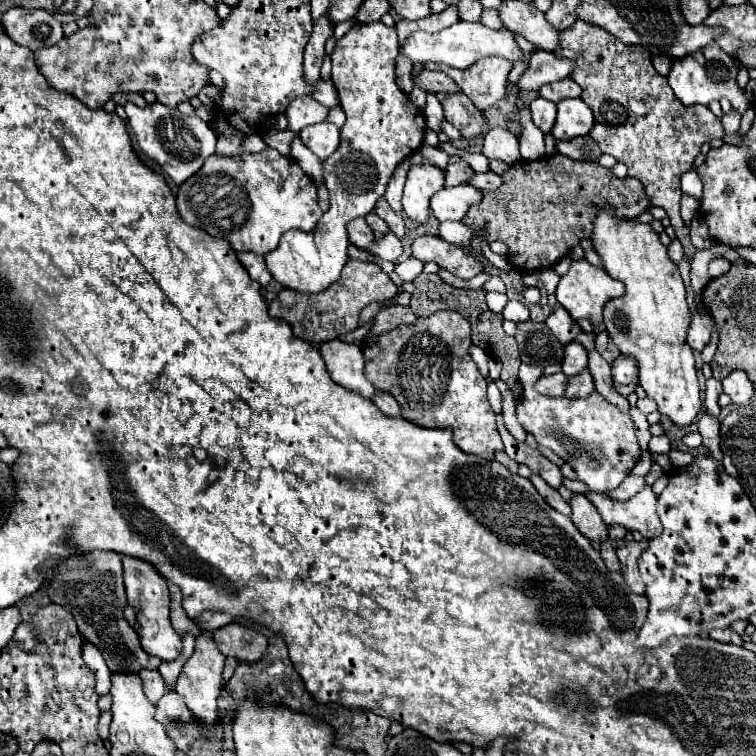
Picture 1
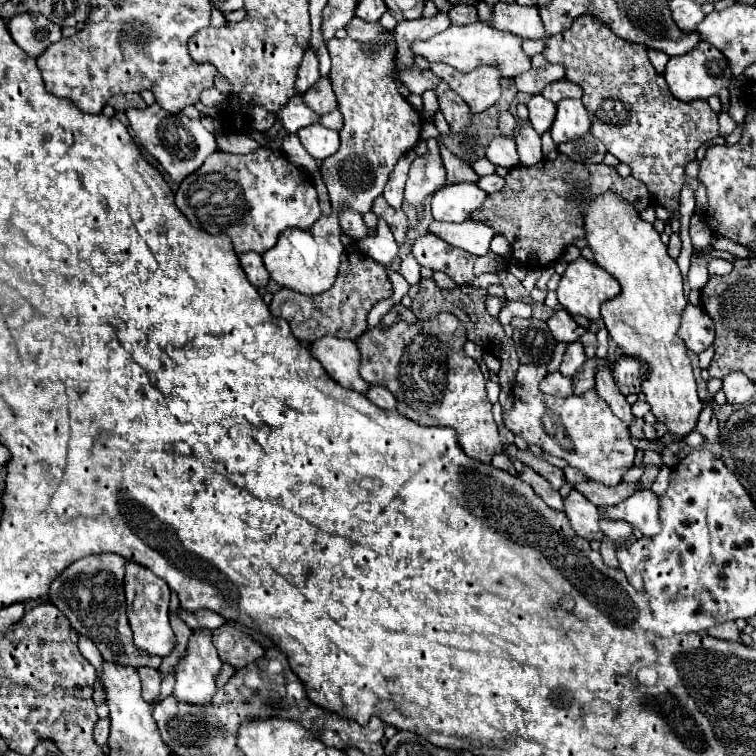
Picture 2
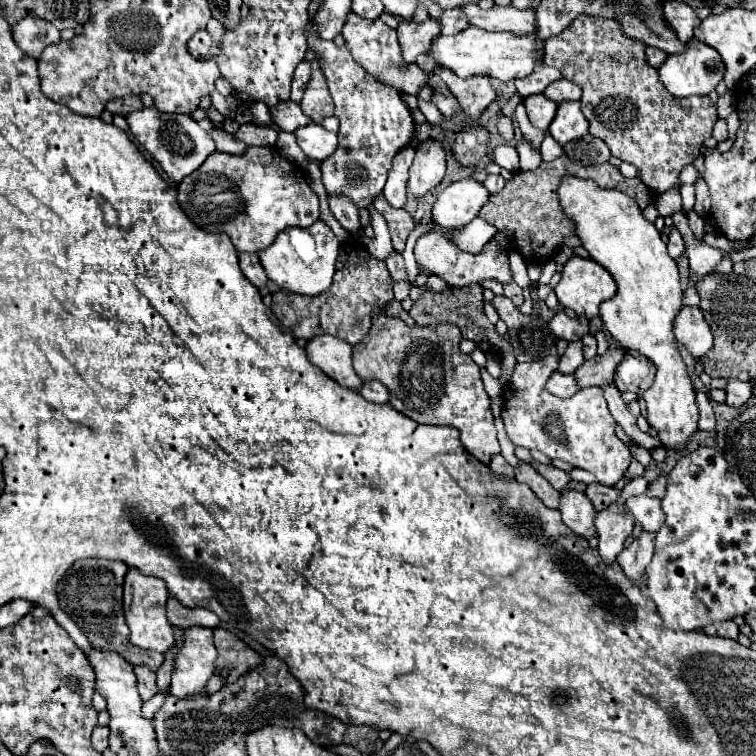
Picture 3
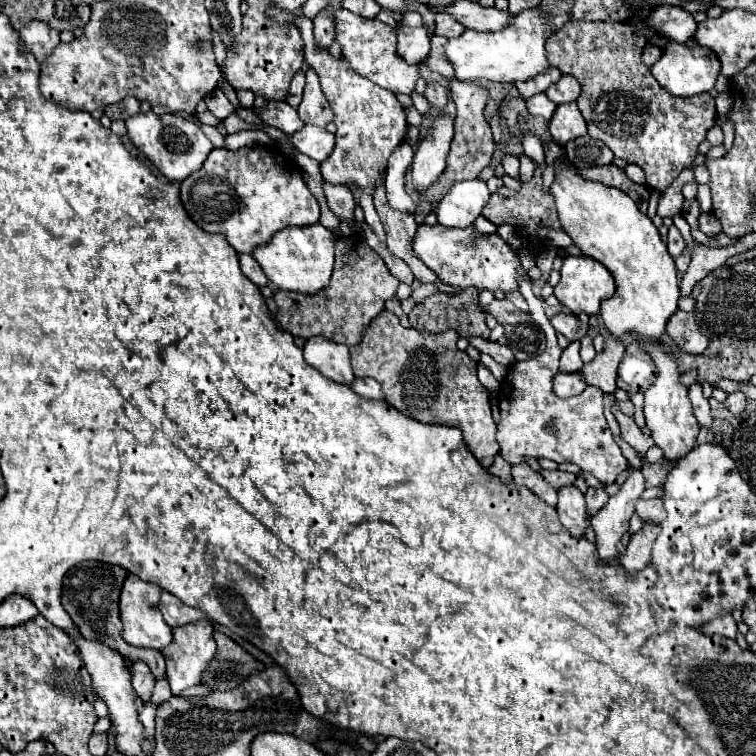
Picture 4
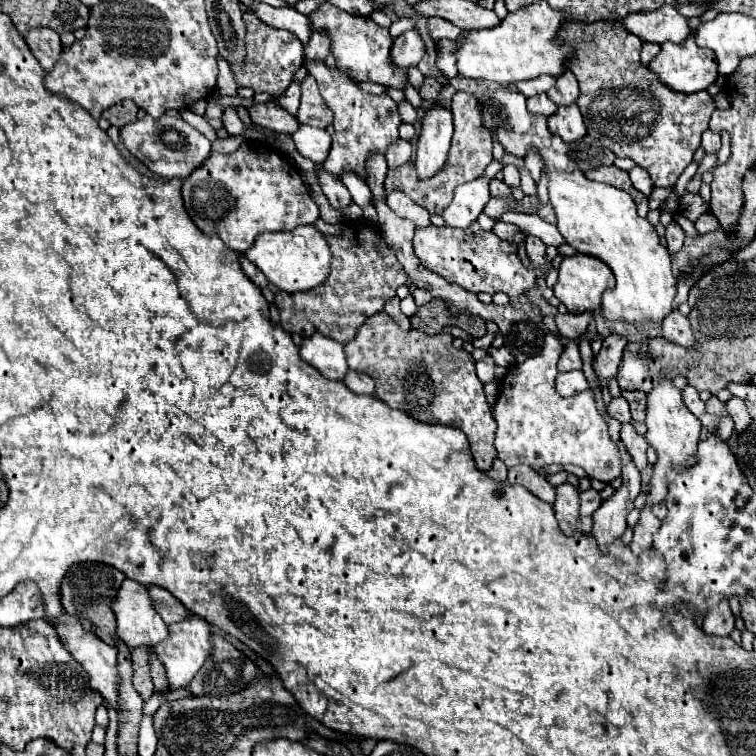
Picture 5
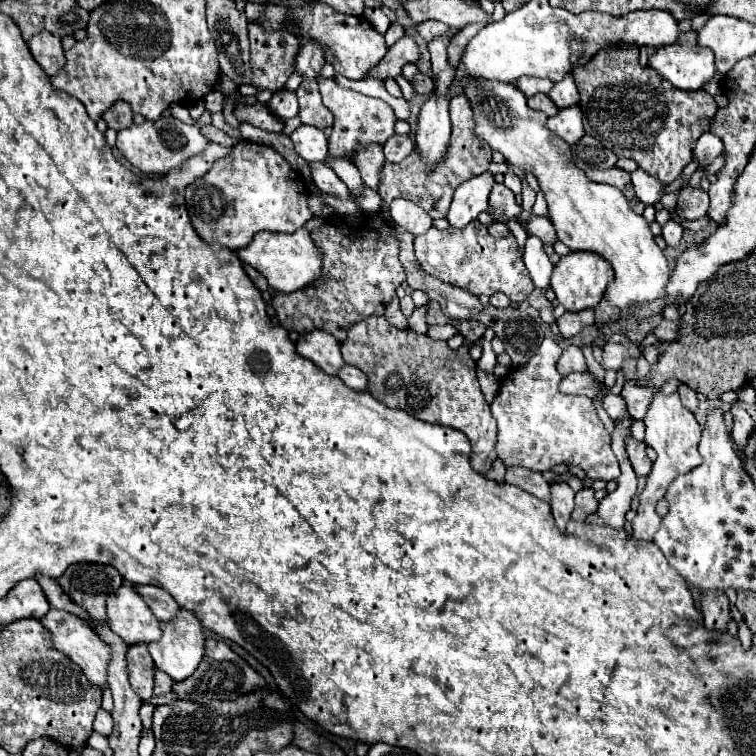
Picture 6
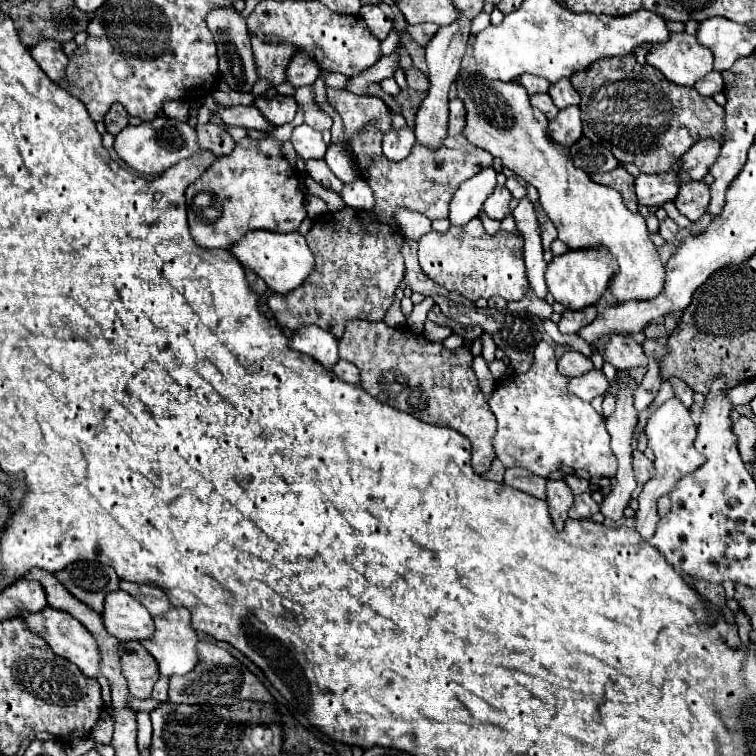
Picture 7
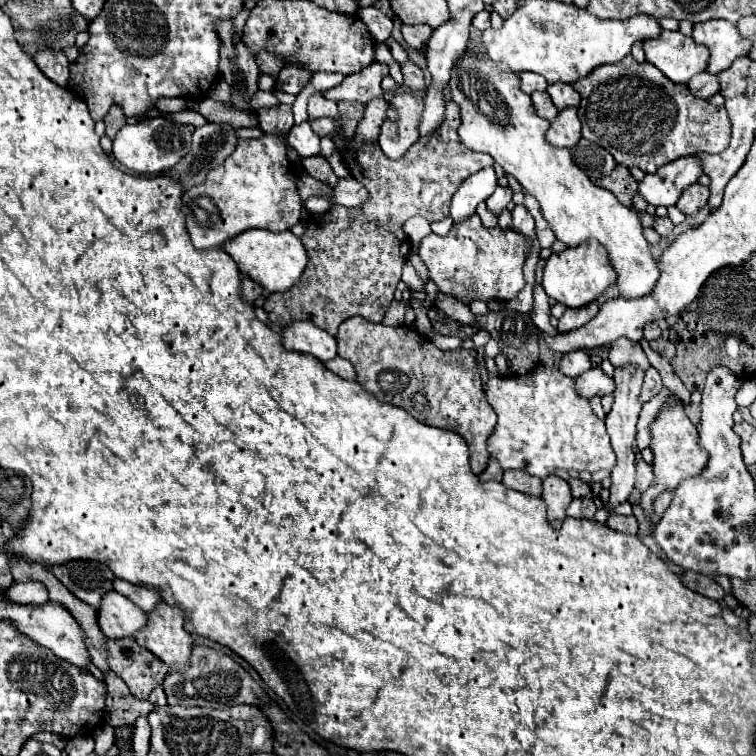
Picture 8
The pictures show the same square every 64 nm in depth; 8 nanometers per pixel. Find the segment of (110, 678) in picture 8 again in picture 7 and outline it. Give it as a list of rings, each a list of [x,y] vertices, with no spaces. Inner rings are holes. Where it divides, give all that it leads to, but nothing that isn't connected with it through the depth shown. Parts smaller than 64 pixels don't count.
[[[134,696],[128,698],[128,708],[132,708],[134,712],[152,712],[158,704],[159,702],[152,700],[152,698],[148,698],[148,700],[138,700]]]

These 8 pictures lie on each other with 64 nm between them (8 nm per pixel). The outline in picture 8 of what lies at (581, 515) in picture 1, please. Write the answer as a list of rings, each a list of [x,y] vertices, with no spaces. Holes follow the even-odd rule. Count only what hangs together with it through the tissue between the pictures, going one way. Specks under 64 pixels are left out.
[[[546,476],[542,480],[542,500],[546,500],[546,514],[552,528],[560,528],[566,518],[566,508],[572,502],[570,486],[560,476]]]

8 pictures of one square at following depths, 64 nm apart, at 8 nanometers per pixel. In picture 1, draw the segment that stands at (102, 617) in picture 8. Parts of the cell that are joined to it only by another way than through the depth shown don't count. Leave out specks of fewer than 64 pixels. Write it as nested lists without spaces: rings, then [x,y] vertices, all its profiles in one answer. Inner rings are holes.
[[[122,556],[122,564],[124,564],[124,584],[126,584],[128,604],[136,610],[136,616],[138,616],[136,634],[140,638],[144,652],[150,656],[158,656],[162,660],[176,660],[182,650],[182,640],[170,624],[170,616],[168,616],[170,598],[168,598],[166,580],[148,562],[144,562],[140,558]]]

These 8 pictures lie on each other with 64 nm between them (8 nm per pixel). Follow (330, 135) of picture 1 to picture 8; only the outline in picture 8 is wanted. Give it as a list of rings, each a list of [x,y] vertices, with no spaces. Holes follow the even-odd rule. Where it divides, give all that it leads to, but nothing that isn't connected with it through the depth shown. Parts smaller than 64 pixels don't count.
[[[308,122],[292,126],[292,130],[290,130],[286,140],[302,158],[320,154],[320,138],[314,134],[314,130],[310,128]]]

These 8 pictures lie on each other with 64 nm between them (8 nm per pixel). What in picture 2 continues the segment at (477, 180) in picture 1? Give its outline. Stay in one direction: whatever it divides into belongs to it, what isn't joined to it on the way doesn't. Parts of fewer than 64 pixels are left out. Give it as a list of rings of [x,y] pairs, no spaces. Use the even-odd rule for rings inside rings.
[[[498,174],[482,176],[482,178],[478,180],[478,186],[480,186],[482,190],[486,190],[488,194],[492,194],[492,192],[498,192],[498,190],[502,190],[502,188],[504,188],[504,178],[502,178],[502,176],[498,176]]]

